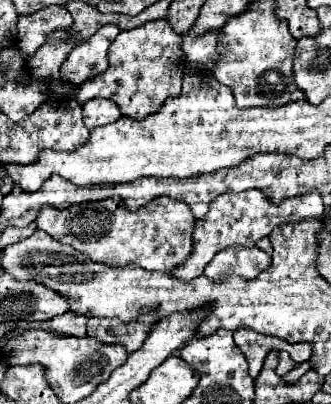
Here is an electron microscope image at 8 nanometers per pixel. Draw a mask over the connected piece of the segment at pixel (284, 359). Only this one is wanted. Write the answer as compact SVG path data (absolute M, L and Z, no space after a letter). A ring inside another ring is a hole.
M279 352L279 366L277 366L279 376L289 374L295 366L297 366L297 362L295 362L295 360L291 360L291 356L289 356L287 352Z

